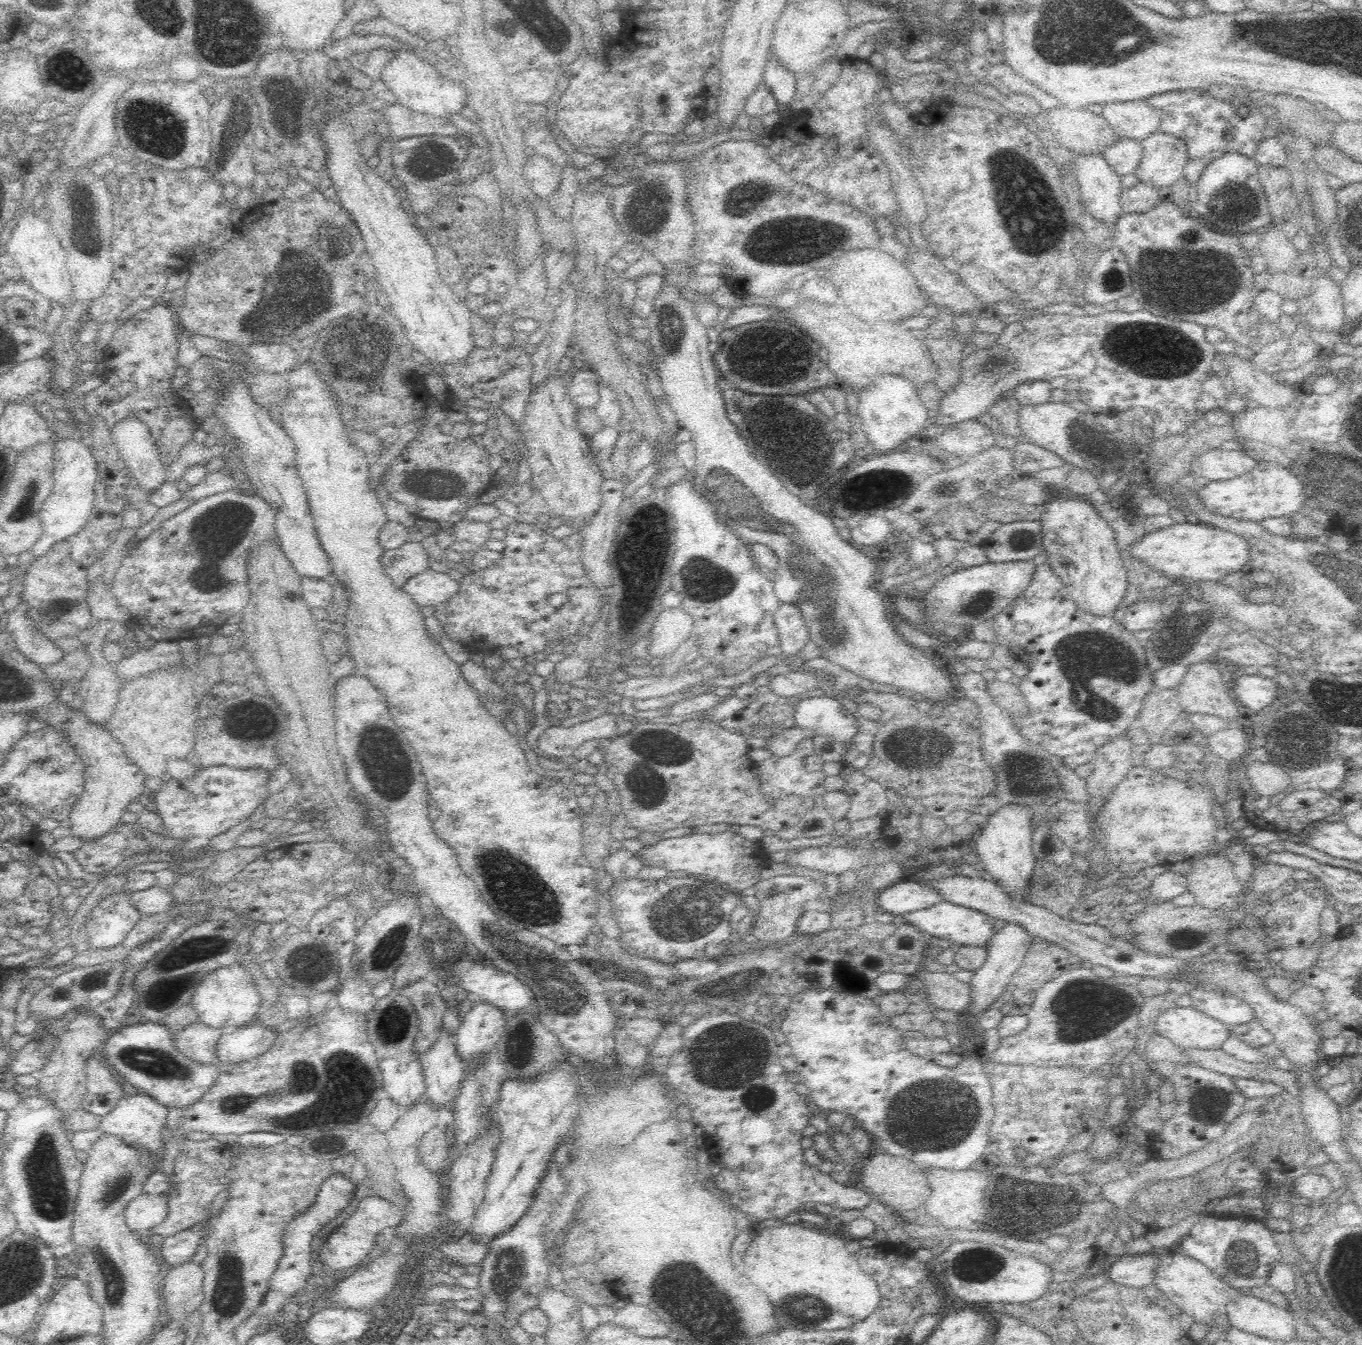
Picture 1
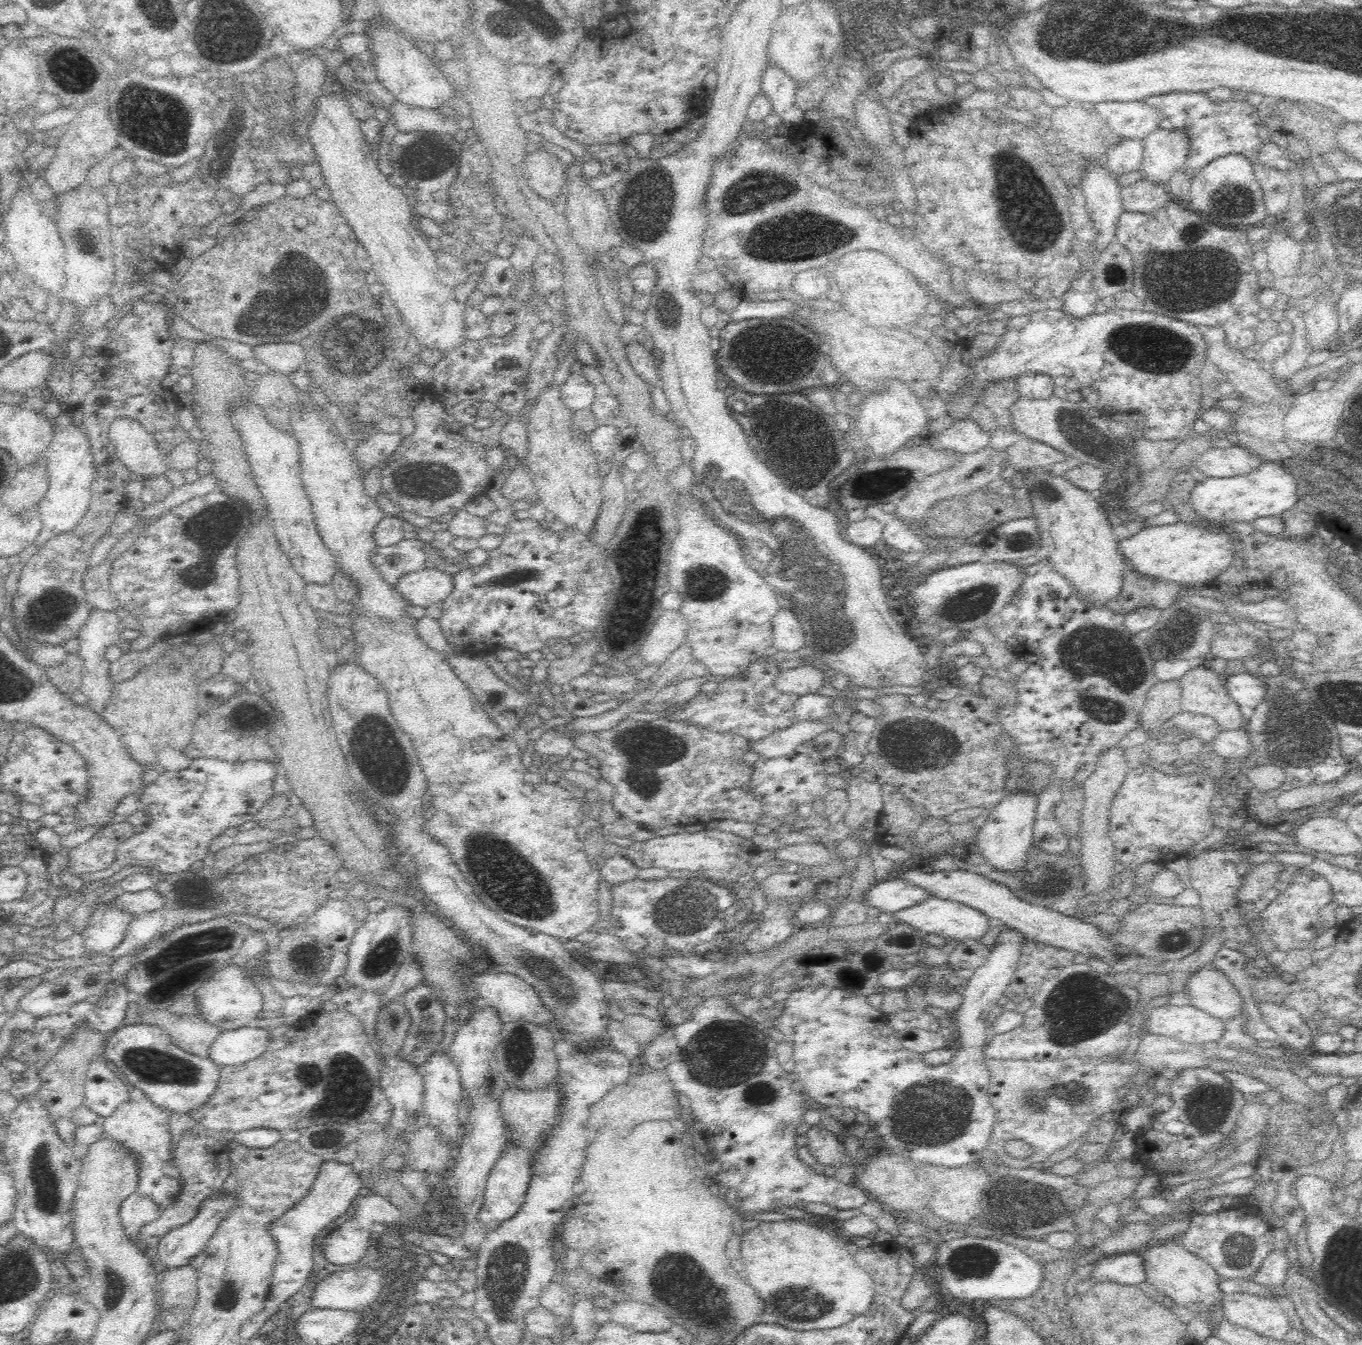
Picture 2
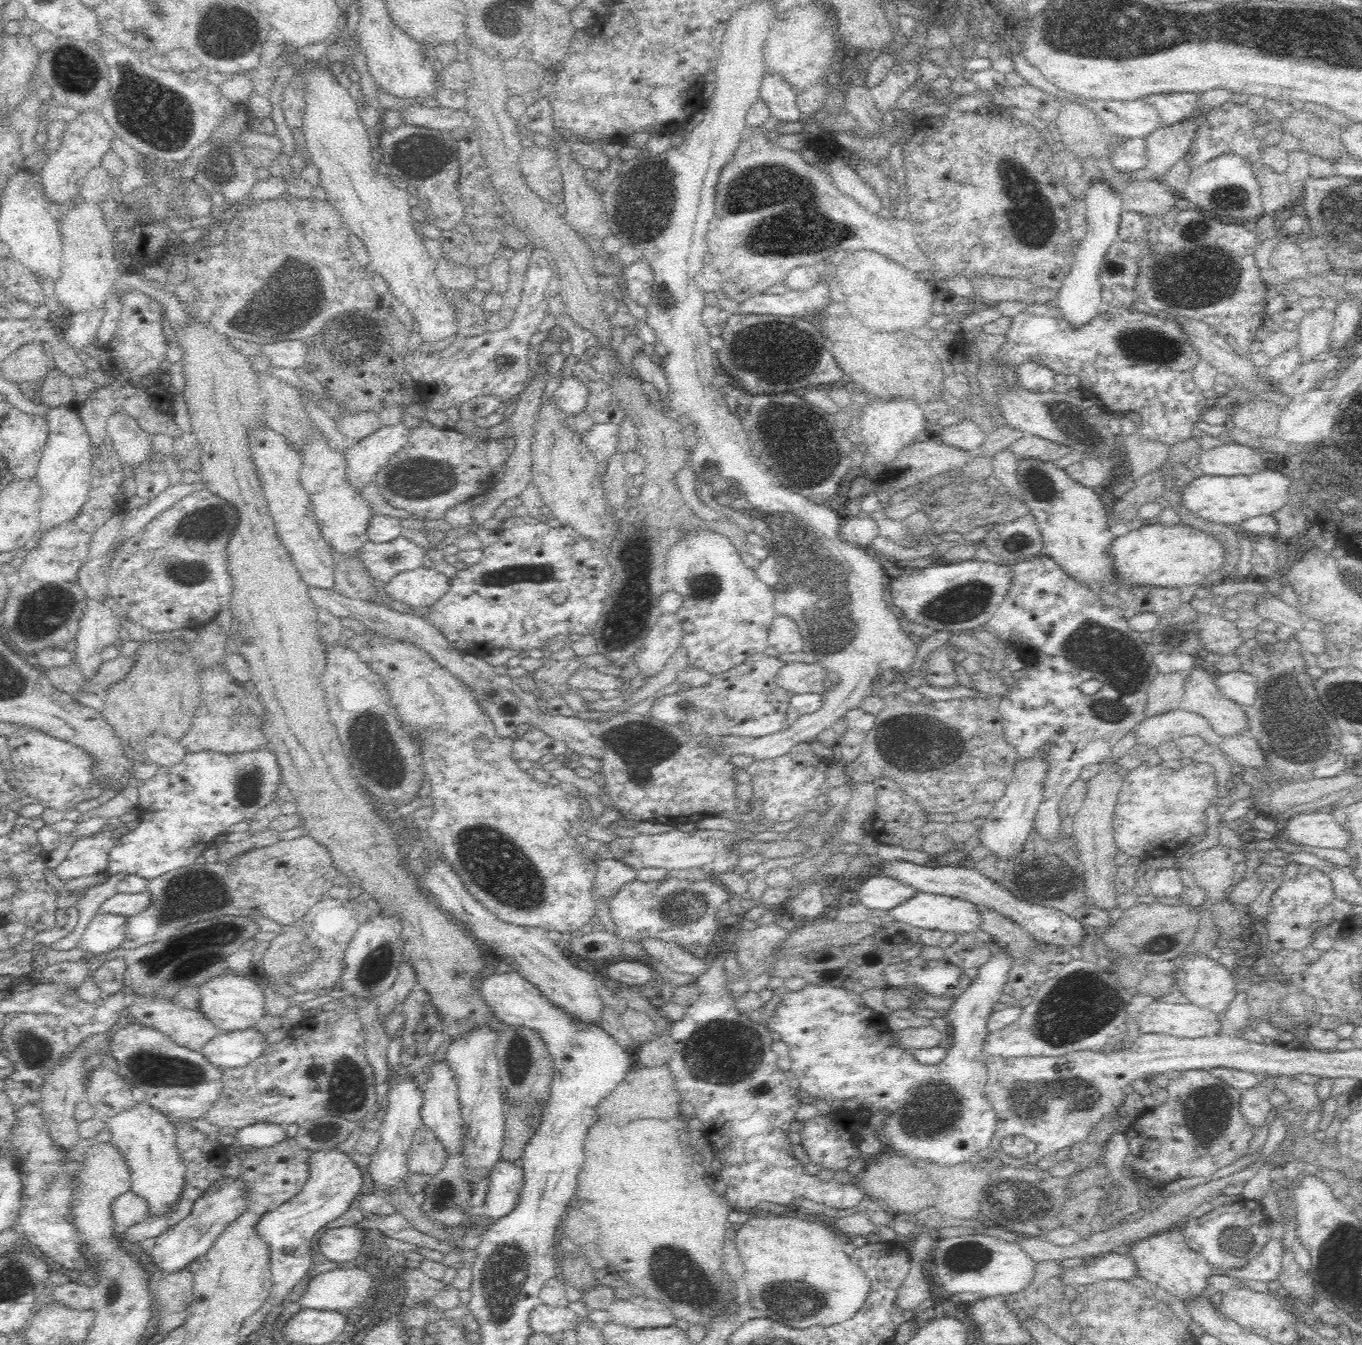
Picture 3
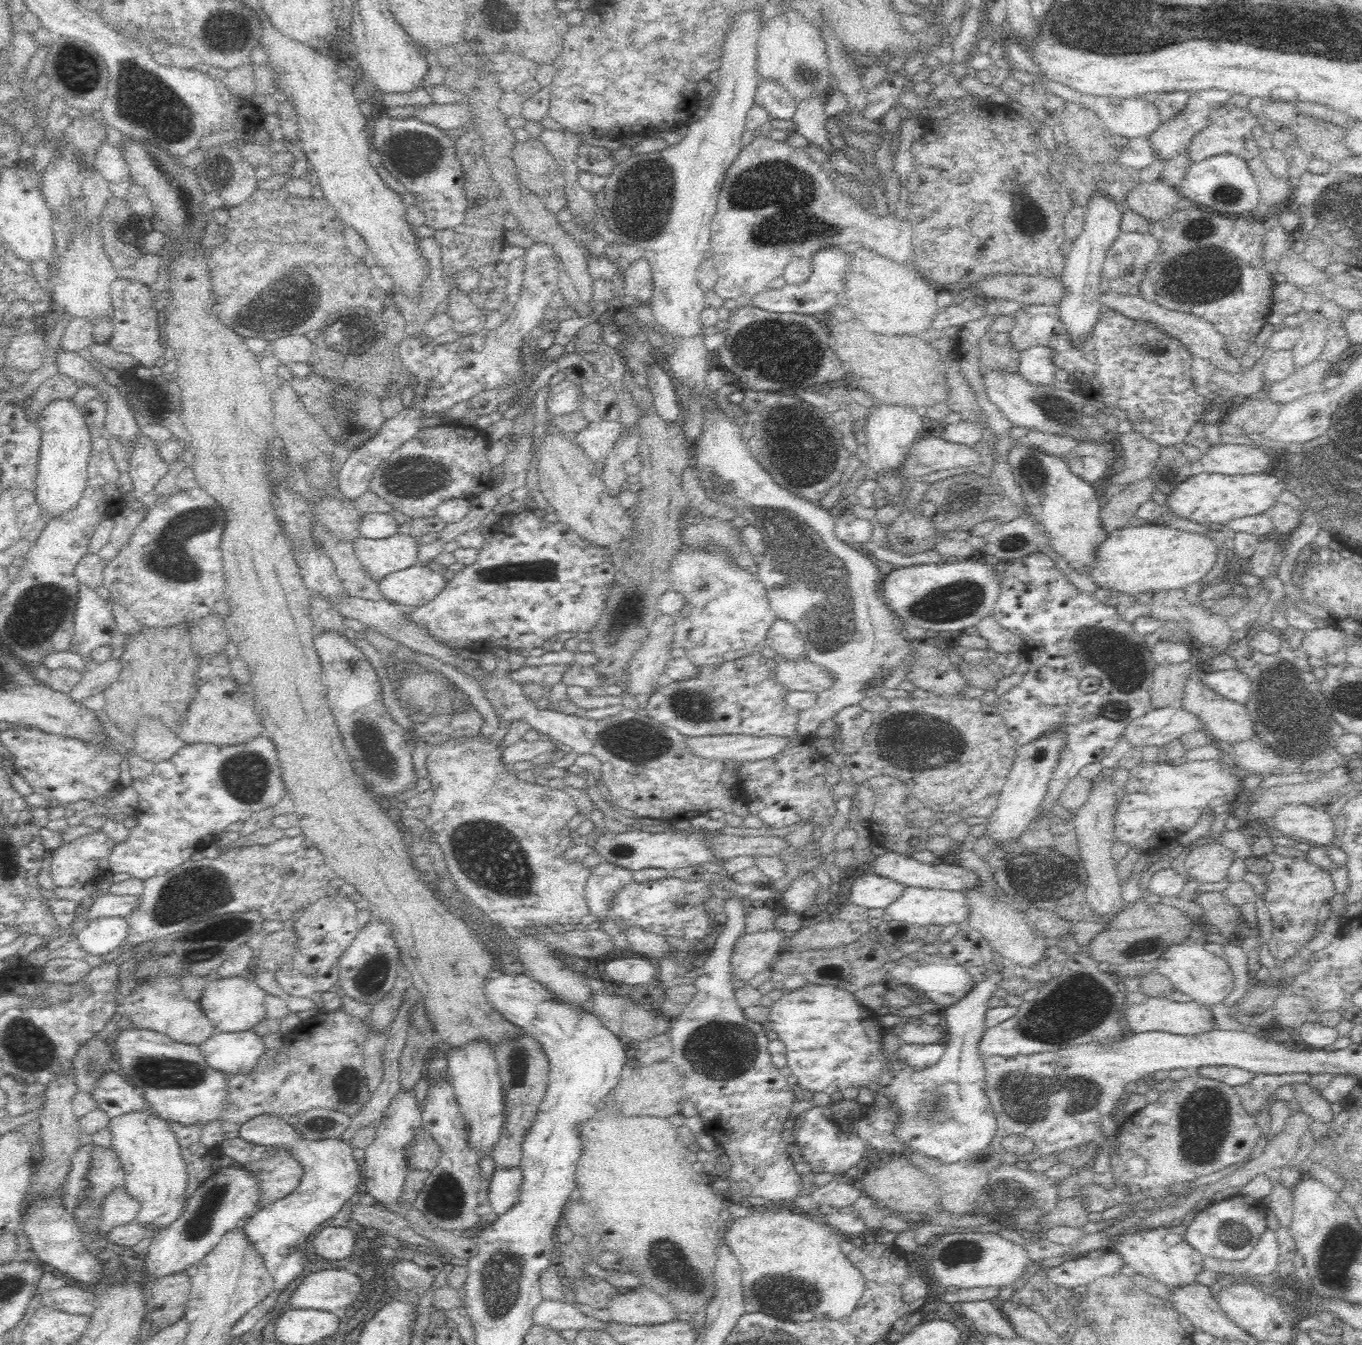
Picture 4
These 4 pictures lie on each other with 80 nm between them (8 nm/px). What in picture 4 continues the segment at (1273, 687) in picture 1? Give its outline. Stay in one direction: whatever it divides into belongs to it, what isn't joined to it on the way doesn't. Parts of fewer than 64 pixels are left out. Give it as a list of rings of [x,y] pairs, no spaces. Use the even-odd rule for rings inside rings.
[[[1237,668],[1204,674],[1203,681],[1224,698],[1235,700],[1244,706],[1253,690],[1251,678]]]

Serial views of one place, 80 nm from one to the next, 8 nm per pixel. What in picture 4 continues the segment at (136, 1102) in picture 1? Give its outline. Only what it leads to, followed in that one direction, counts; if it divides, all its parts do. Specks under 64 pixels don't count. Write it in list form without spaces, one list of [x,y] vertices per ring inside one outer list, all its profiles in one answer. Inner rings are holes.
[[[144,1102],[142,1110],[120,1114],[109,1119],[111,1146],[120,1157],[125,1172],[125,1189],[130,1196],[141,1202],[135,1222],[154,1227],[168,1227],[181,1215],[184,1192],[187,1186],[187,1164],[171,1129],[170,1122],[164,1120]]]

